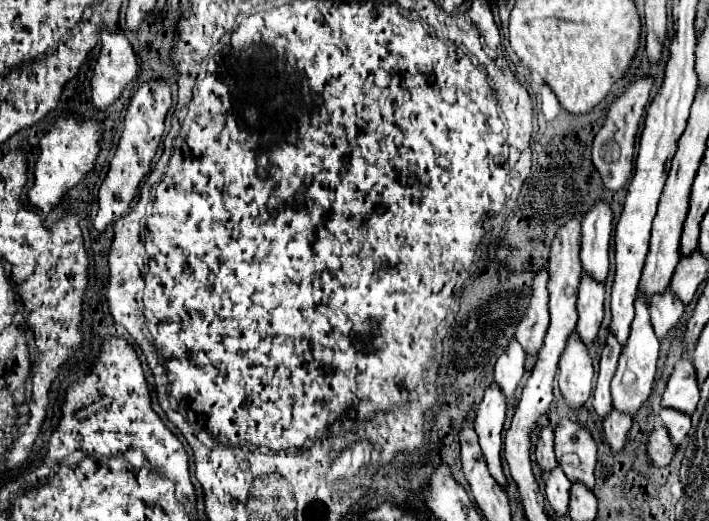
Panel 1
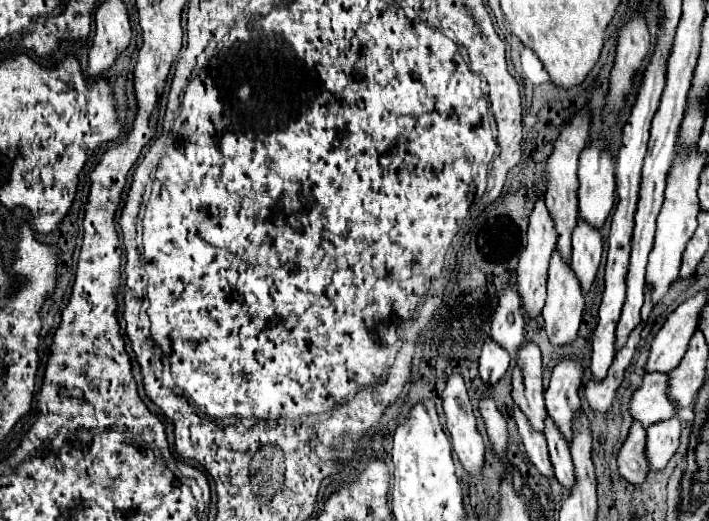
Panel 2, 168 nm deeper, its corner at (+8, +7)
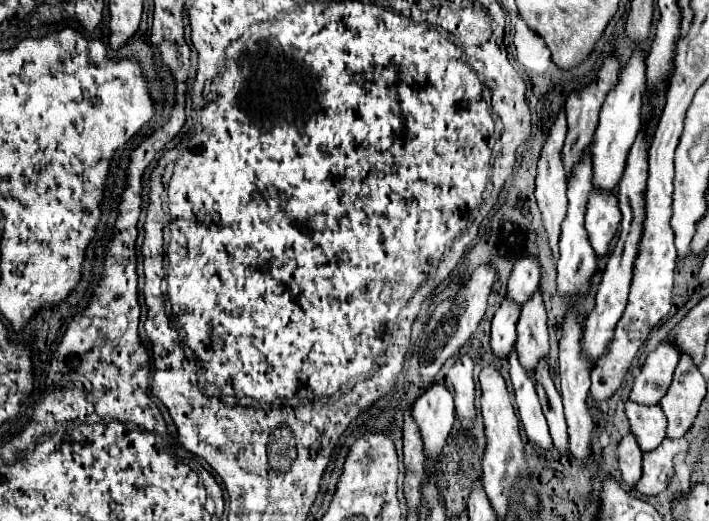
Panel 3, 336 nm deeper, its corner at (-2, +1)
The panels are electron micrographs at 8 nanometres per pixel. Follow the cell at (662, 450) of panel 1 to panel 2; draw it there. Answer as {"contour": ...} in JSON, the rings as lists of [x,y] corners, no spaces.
{"contour":[[[633,423],[629,429],[629,435],[617,453],[617,465],[619,465],[619,475],[627,483],[643,483],[645,475],[649,471],[649,463],[645,459],[645,429],[641,423]]]}

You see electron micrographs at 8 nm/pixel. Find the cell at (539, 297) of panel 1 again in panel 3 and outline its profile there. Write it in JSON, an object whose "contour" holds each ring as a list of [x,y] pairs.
{"contour":[[[559,111],[557,121],[553,123],[549,137],[543,145],[541,151],[541,159],[539,159],[539,167],[537,167],[537,187],[535,187],[535,197],[537,197],[537,207],[541,211],[541,219],[543,219],[543,227],[547,233],[547,243],[551,247],[551,255],[553,255],[553,263],[557,263],[559,259],[559,235],[561,235],[561,223],[565,219],[565,211],[567,211],[567,197],[565,197],[565,175],[563,175],[563,163],[561,163],[561,149],[563,149],[563,141],[565,141],[565,133],[567,133],[567,123],[565,123],[565,111]]]}

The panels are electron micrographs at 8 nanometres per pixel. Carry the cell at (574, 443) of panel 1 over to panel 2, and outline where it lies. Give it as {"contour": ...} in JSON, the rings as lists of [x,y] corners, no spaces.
{"contour":[[[583,357],[561,359],[553,367],[551,383],[545,391],[547,413],[553,417],[553,421],[557,423],[561,433],[567,437],[567,441],[571,441],[571,437],[573,437],[573,431],[571,431],[573,415],[575,415],[575,411],[581,409],[577,389],[581,385],[583,373],[585,373]]]}

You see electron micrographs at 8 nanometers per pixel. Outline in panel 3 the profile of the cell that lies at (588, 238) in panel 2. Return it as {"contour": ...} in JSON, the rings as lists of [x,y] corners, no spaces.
{"contour":[[[591,191],[587,213],[585,213],[585,229],[589,235],[589,243],[597,255],[597,259],[609,253],[611,239],[617,233],[621,215],[615,195],[603,195],[601,191]]]}

